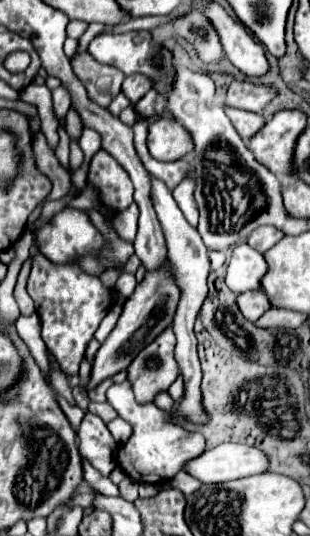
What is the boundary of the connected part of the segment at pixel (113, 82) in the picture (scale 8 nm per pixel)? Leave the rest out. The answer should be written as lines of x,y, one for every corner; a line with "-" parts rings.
88,51
76,53
70,59
72,69
78,75
78,79
86,85
90,99
94,99
102,107
108,107
110,101
120,93
120,85
124,81
122,71
96,63
96,59

